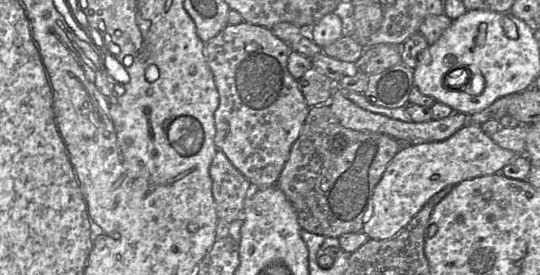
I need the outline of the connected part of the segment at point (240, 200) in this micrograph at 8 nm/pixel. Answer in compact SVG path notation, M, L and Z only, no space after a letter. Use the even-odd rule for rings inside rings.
M217 150L210 165L212 195L218 220L228 223L241 218L249 180L238 171L226 155Z

